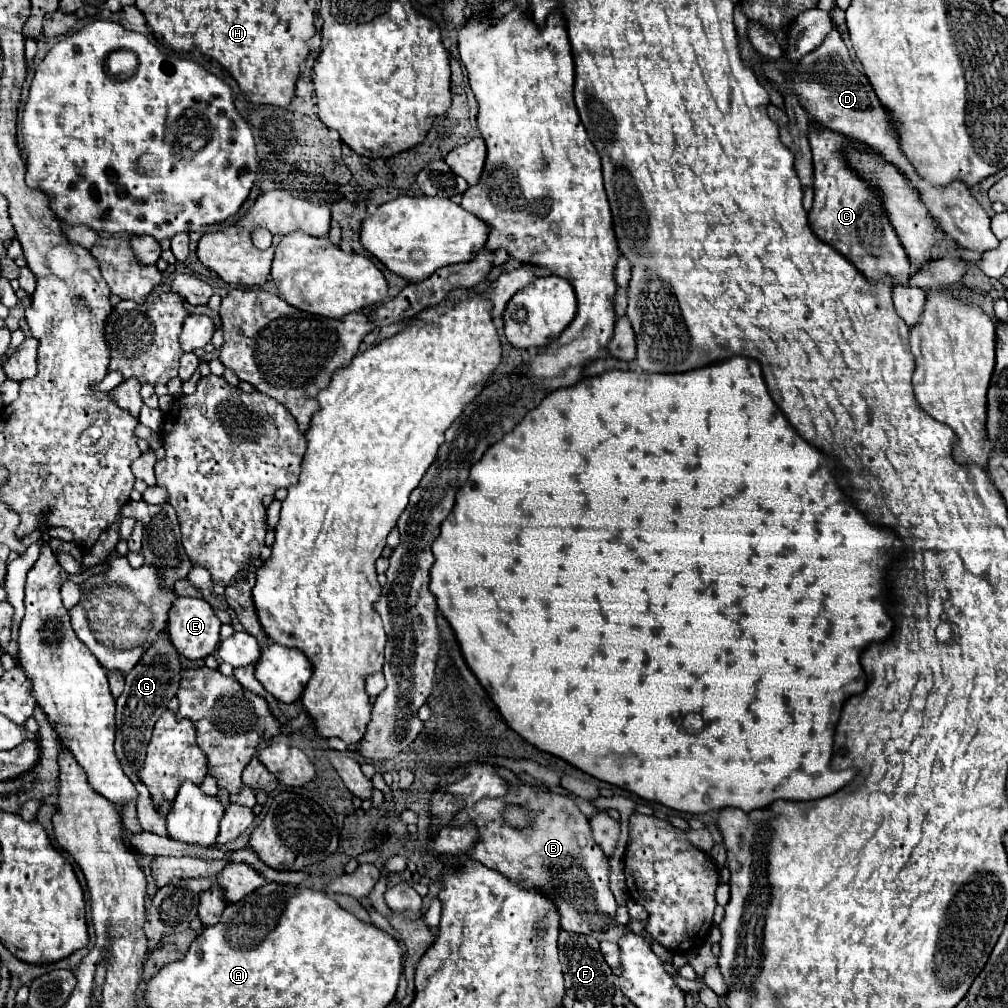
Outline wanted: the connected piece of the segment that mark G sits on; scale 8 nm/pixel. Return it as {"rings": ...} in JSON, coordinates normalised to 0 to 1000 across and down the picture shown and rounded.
{"rings":[[[160,626],[156,634],[144,644],[144,650],[138,654],[138,658],[124,670],[124,686],[116,693],[114,747],[122,759],[124,769],[128,769],[132,777],[138,775],[138,765],[144,757],[144,743],[148,739],[152,719],[166,703],[168,693],[176,688],[178,674],[180,674],[178,646],[170,638],[166,626]]]}

